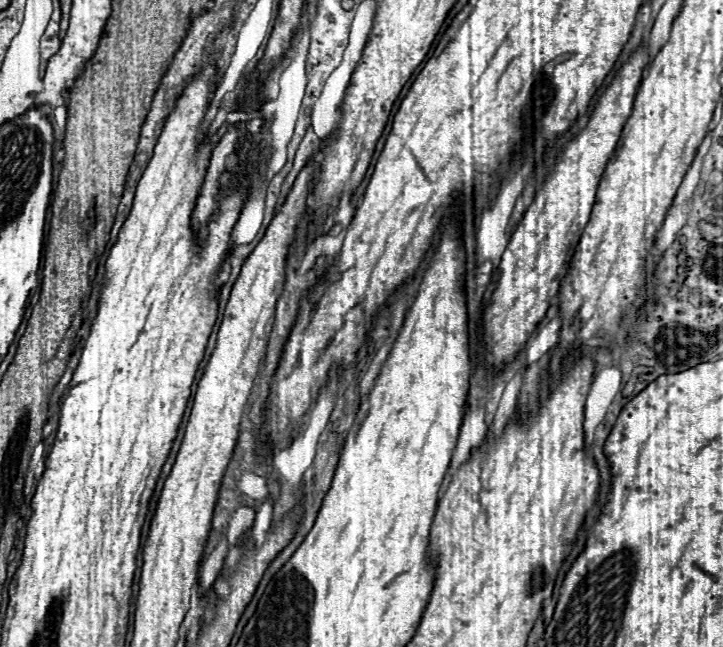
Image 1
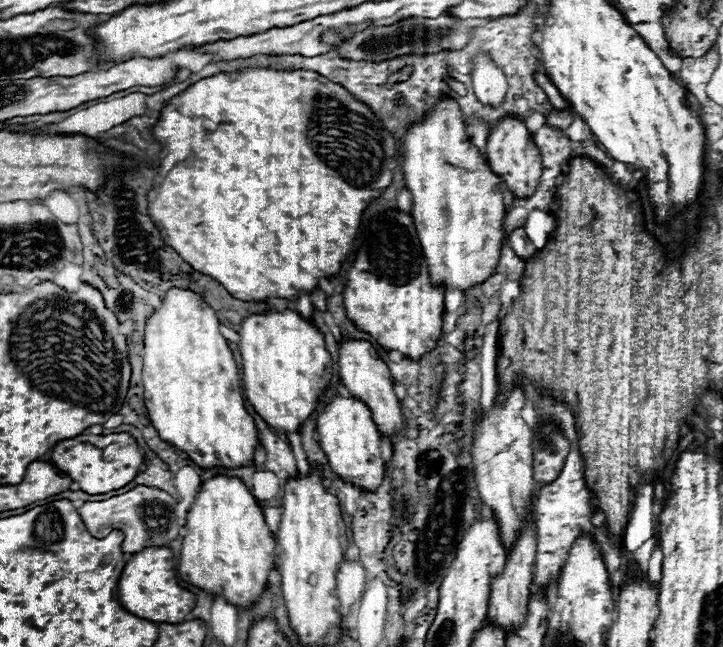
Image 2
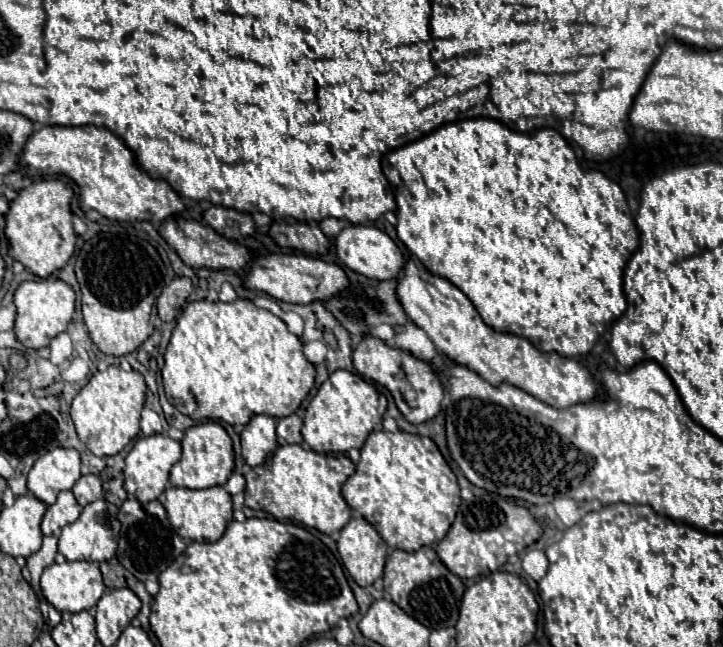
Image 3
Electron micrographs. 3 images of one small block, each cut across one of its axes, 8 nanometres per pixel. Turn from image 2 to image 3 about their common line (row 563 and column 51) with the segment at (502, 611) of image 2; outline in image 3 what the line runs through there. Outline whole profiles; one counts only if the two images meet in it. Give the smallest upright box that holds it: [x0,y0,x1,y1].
[42,490,82,536]

